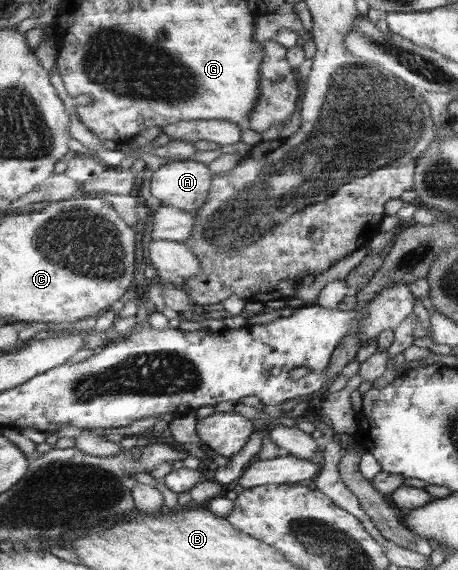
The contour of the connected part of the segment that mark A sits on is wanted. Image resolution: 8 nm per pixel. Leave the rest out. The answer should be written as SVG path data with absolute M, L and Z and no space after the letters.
M175 160L152 173L150 191L163 206L194 213L207 202L213 176L205 163Z

